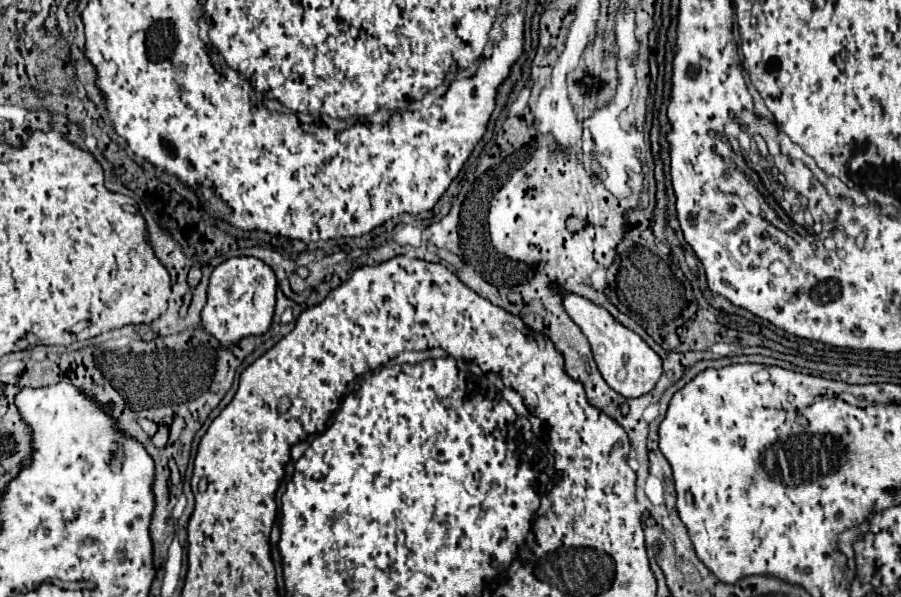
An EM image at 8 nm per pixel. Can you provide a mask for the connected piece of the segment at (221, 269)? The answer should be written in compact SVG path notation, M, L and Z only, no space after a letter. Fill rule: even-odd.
M254 256L228 258L218 264L210 276L208 302L202 310L202 326L216 336L224 346L236 344L244 336L266 334L276 306L276 274L274 270Z

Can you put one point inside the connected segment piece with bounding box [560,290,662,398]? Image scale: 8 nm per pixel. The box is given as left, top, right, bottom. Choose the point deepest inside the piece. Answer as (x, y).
(629, 366)

